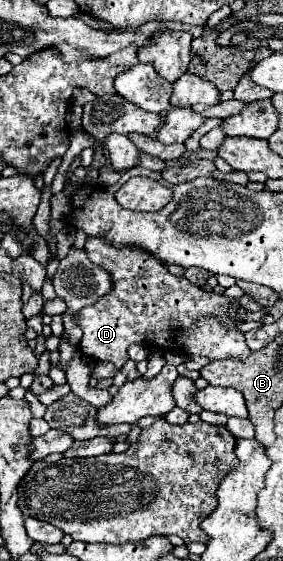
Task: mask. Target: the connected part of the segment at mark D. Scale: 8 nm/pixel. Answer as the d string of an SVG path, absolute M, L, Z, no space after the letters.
M88 237L84 245L88 257L92 263L104 267L114 281L114 289L98 299L94 305L84 307L78 311L78 325L84 331L84 337L80 339L80 349L84 355L96 359L96 361L112 361L116 369L120 369L128 361L128 347L134 343L146 343L146 345L156 345L164 349L178 349L188 355L204 355L208 359L242 359L250 355L250 349L246 347L244 333L236 329L226 329L222 325L224 319L232 319L226 315L228 309L236 307L238 303L234 299L228 299L226 295L218 293L206 293L204 289L192 285L184 277L172 275L164 263L160 263L152 253L148 253L142 247L114 247L104 237Z

